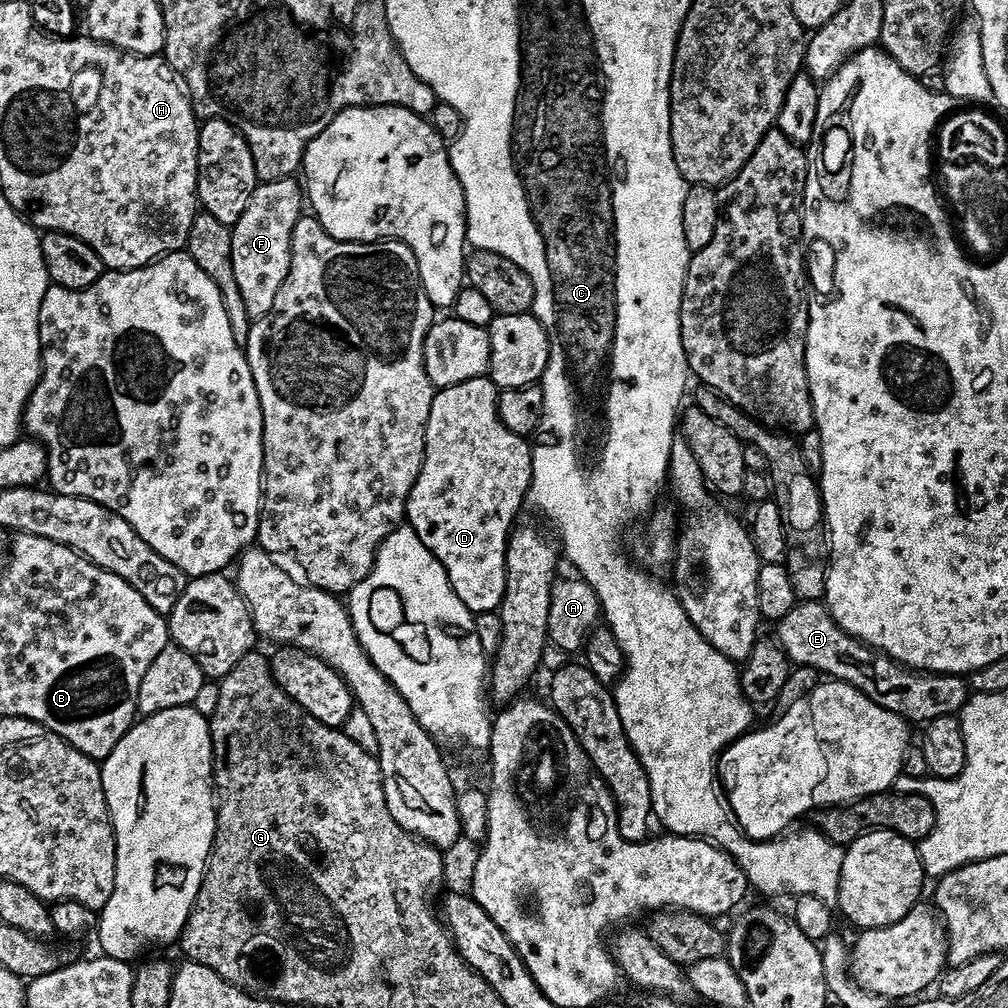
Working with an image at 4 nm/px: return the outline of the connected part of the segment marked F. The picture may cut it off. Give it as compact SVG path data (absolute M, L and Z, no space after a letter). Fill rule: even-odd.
M283 176L277 180L261 180L250 194L242 218L231 225L234 278L238 281L242 302L246 302L246 314L252 320L261 320L268 313L278 286L282 286L290 270L290 234L294 234L294 226L302 215L300 207L305 204L306 196L299 179Z

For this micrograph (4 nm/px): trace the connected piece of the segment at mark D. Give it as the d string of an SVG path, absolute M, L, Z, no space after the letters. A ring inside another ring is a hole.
M487 374L478 378L466 378L466 382L446 386L433 395L430 414L426 422L426 434L424 435L424 461L404 507L407 524L415 530L418 538L422 538L422 546L426 546L426 550L430 550L430 554L434 554L434 558L438 558L438 562L446 570L448 581L454 590L454 594L458 594L458 598L462 598L462 602L474 614L477 612L494 612L499 609L504 597L504 583L506 582L506 570L504 567L506 566L508 537L514 527L512 519L515 518L516 511L520 508L520 503L522 505L525 503L528 486L532 482L532 449L529 441L525 437L506 430L506 426L502 426L502 418L498 418L498 410L496 409L497 395L496 383Z

